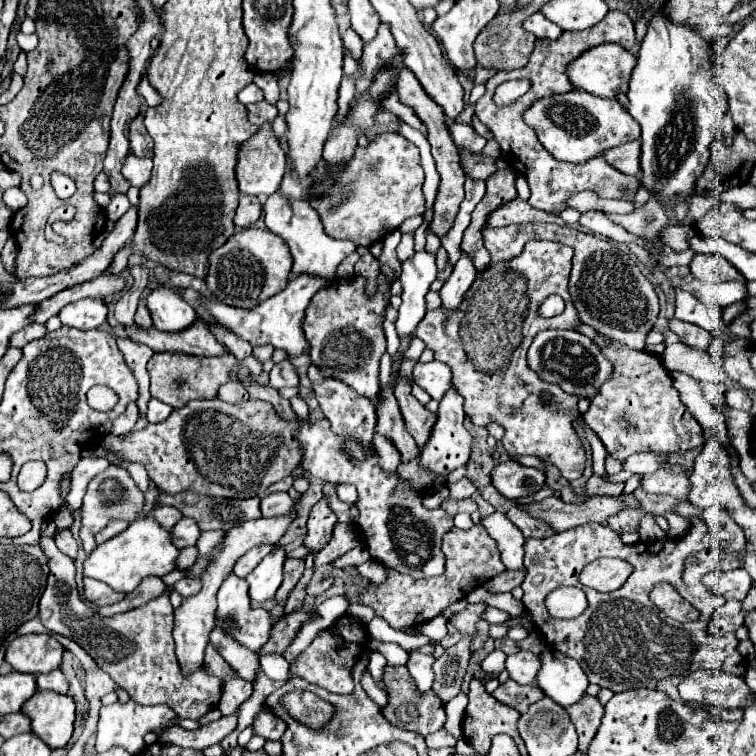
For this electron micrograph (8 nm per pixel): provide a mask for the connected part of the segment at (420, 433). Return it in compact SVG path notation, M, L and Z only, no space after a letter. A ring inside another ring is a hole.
M404 382L396 384L394 396L398 400L406 430L422 448L424 442L428 442L428 434L432 434L432 426L436 424L436 414L428 412L420 402L416 402L416 398L410 396L410 386Z

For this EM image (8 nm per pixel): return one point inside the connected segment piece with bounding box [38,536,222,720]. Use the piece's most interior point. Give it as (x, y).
(137, 648)

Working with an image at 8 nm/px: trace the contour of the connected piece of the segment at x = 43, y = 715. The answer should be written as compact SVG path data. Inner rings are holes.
M38 690L24 702L22 714L32 720L32 732L50 748L64 748L68 744L76 720L74 700L68 694Z

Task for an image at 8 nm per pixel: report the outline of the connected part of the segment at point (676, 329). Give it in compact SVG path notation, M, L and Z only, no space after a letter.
M676 318L670 320L670 330L674 334L678 334L682 344L686 344L690 348L696 348L696 350L706 350L710 346L710 340L712 340L712 336L706 330L694 326L694 324L676 320Z

